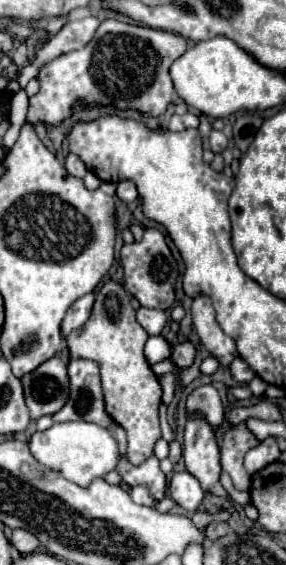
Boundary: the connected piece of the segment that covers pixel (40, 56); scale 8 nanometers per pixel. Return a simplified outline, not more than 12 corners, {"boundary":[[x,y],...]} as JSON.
{"boundary":[[96,16],[70,20],[20,72],[20,88],[50,60],[84,48],[100,26]]}

